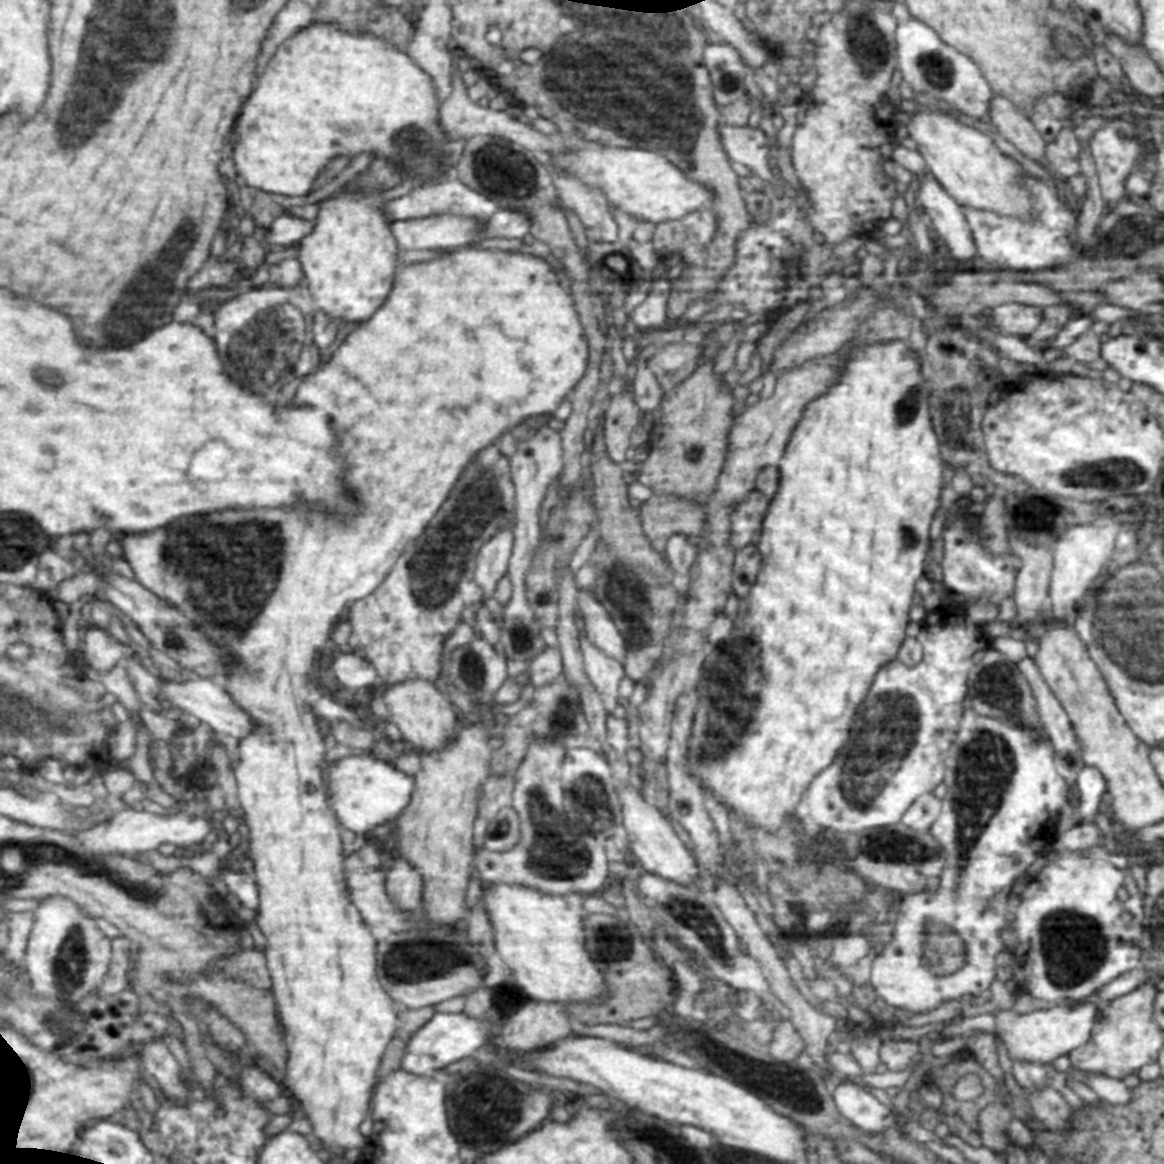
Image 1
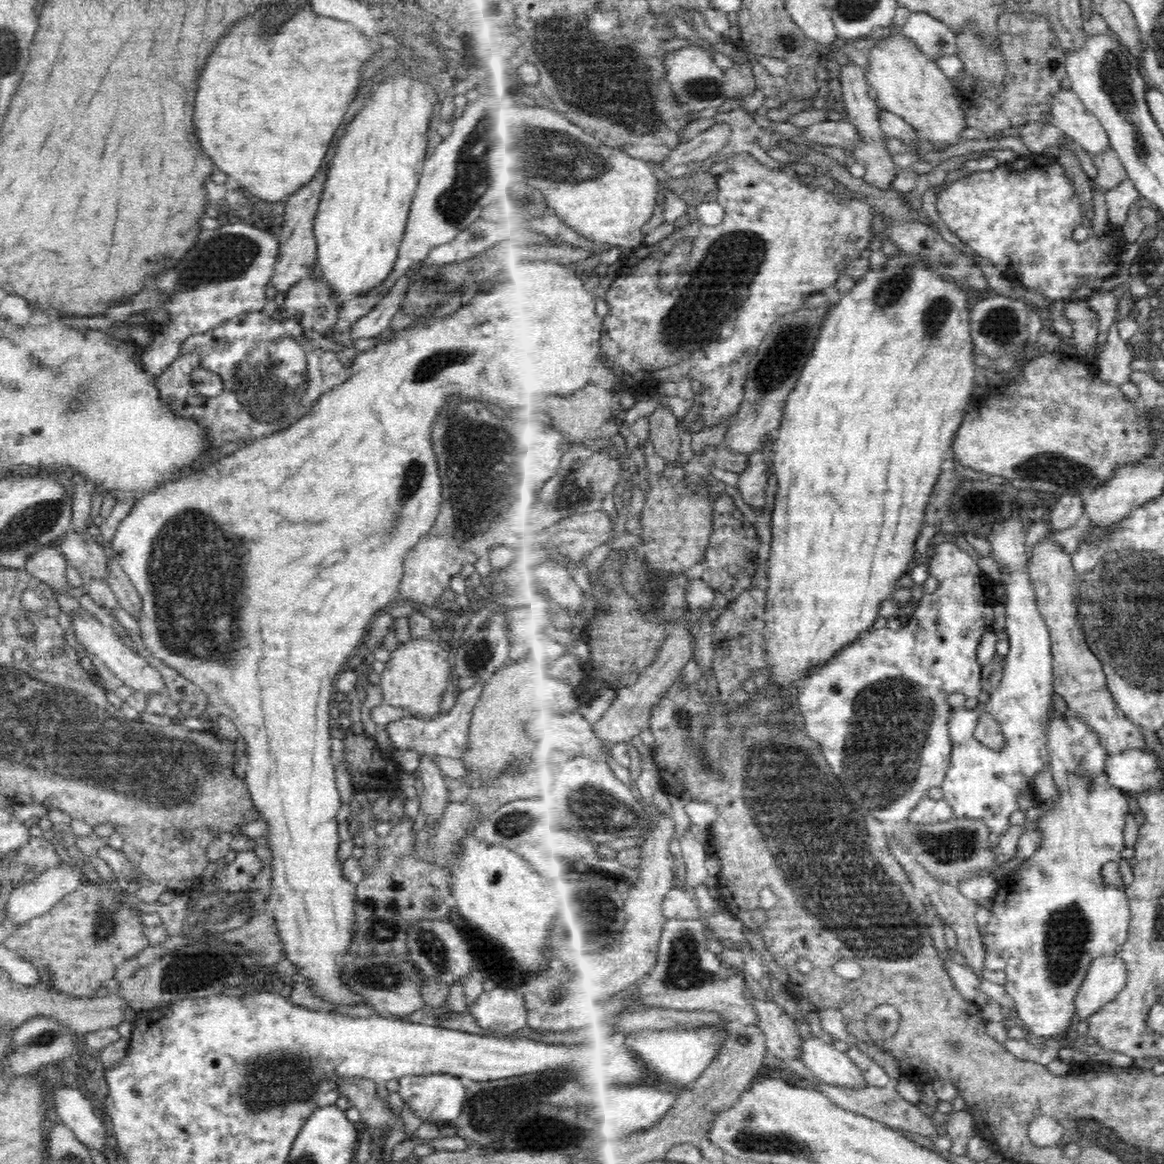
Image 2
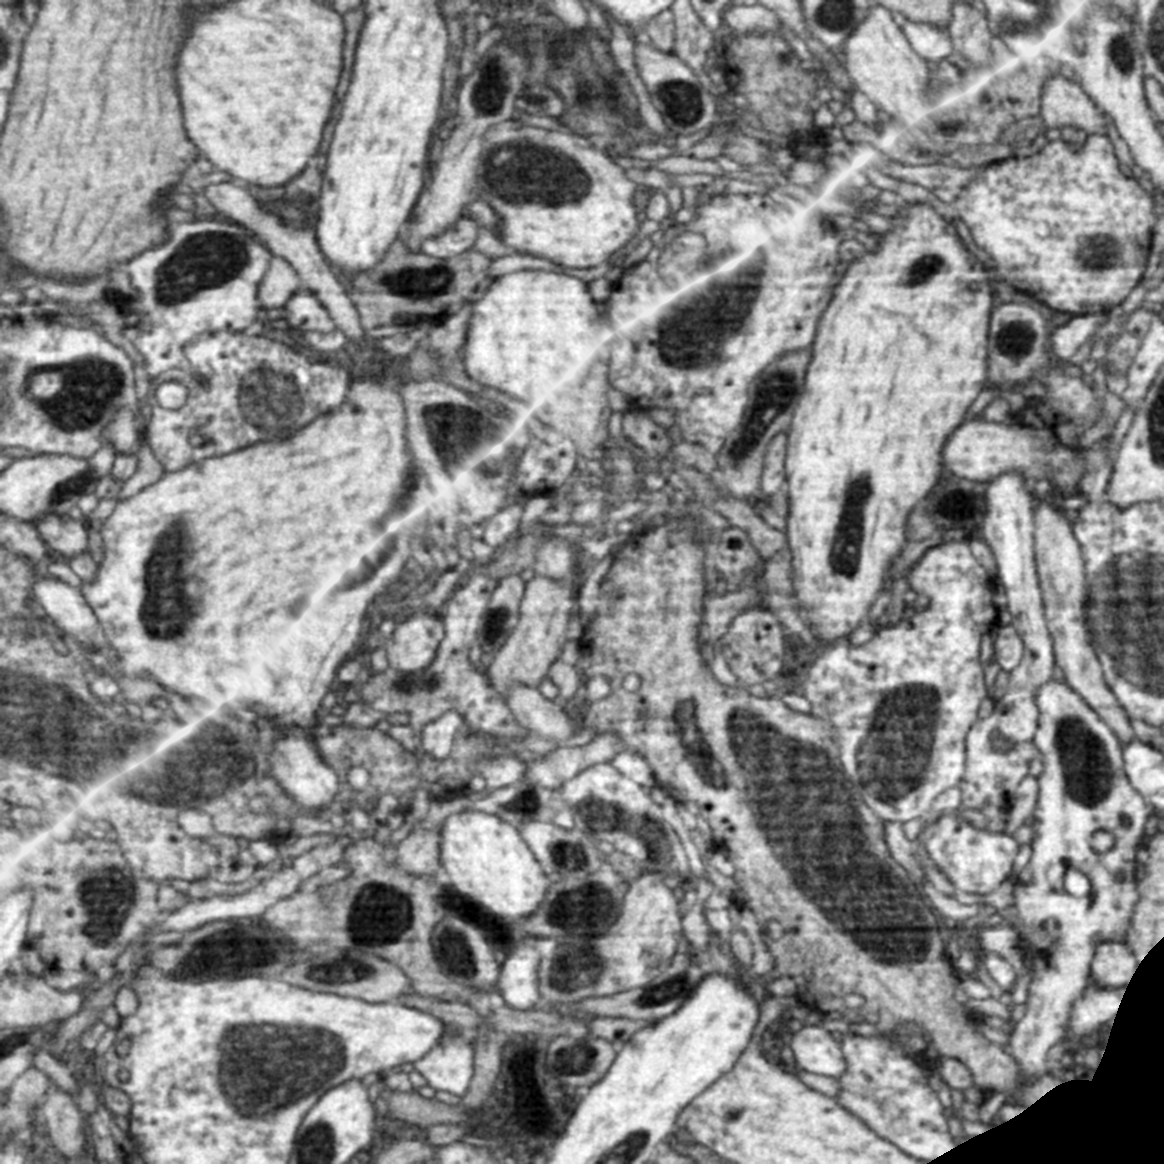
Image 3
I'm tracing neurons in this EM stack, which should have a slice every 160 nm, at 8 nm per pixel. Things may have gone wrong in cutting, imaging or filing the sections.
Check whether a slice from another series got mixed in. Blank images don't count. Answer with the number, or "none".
none

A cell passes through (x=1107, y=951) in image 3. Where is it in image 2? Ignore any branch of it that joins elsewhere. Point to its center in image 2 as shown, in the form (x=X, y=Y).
(x=1105, y=978)

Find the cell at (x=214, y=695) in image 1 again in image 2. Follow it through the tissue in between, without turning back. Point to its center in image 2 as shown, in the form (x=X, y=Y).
(x=101, y=641)

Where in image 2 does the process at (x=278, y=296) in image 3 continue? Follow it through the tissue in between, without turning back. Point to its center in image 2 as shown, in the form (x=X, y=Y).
(x=298, y=254)

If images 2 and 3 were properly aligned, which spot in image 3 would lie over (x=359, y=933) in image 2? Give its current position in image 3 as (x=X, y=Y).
(x=364, y=921)

